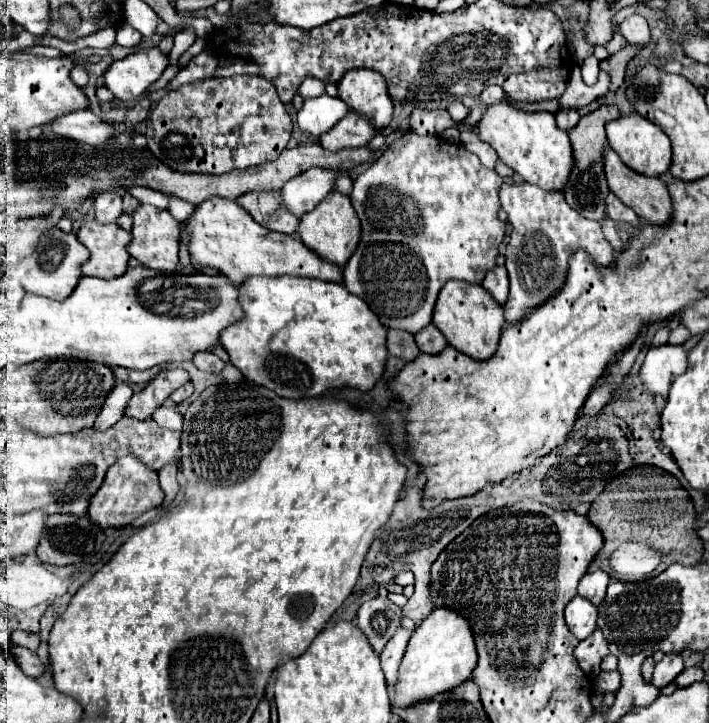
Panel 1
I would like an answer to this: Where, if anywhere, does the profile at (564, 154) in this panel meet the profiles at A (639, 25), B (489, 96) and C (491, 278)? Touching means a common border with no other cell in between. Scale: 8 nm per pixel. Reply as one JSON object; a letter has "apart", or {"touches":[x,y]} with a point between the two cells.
{"A":"apart","B":{"touches":[498,103]},"C":"apart"}

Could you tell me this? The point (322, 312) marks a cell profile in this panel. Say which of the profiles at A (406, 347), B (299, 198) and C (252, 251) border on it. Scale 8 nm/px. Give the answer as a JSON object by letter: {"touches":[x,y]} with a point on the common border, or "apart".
{"A":{"touches":[386,342]},"B":"apart","C":{"touches":[291,275]}}

